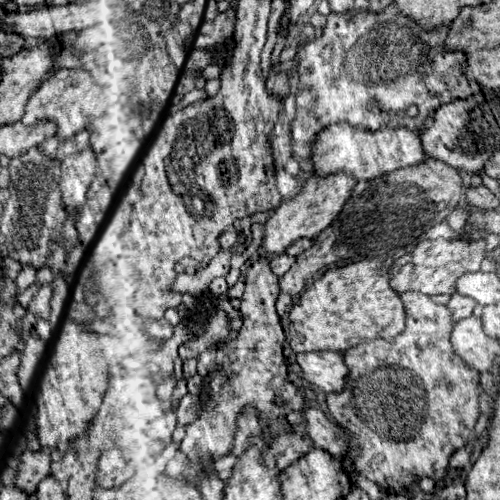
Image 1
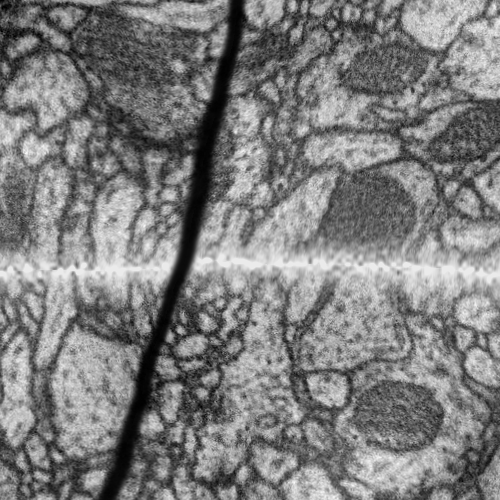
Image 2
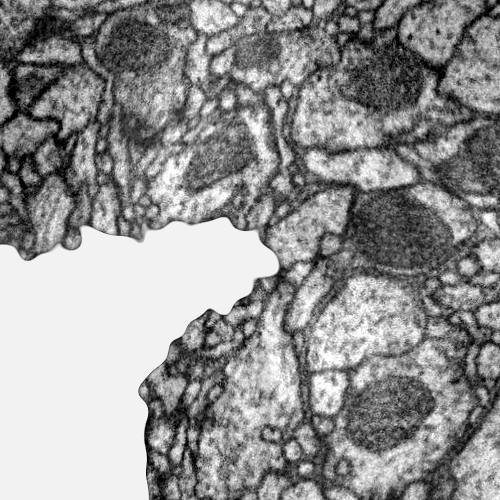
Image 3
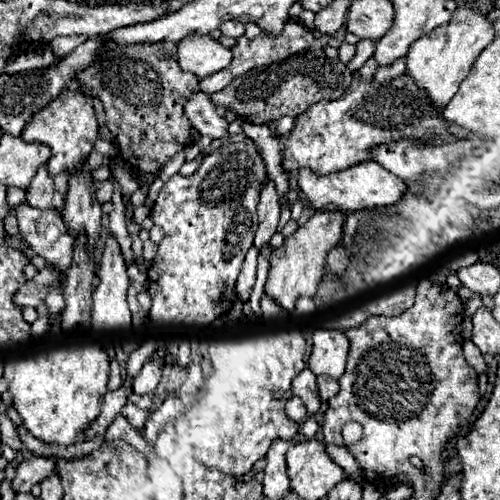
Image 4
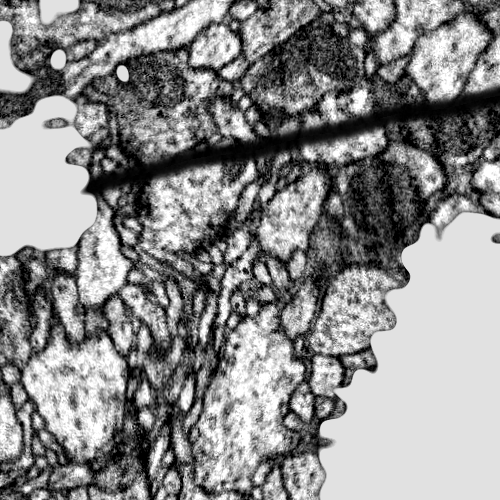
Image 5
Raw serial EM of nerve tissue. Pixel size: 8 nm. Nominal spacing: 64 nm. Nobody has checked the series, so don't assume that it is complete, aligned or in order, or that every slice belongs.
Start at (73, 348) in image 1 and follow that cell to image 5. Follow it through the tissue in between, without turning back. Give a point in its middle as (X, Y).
(83, 403)

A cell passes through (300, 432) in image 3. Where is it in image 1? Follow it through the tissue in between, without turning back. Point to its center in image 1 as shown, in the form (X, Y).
(325, 435)

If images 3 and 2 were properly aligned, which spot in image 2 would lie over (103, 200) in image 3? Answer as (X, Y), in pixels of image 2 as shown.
(109, 205)

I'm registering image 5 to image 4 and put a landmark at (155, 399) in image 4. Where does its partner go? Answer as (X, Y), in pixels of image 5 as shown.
(170, 400)

